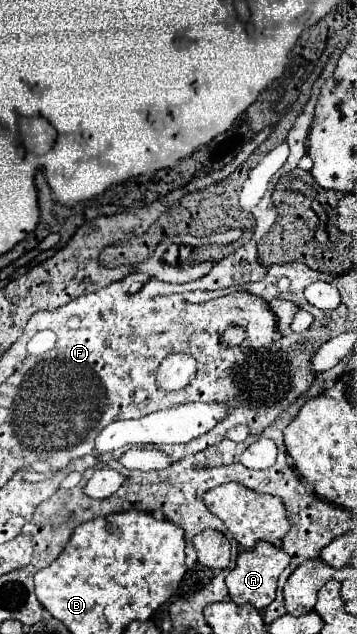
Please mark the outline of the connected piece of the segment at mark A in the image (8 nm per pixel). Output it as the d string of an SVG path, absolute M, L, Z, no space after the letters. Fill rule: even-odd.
M259 542L251 552L241 552L237 558L235 568L227 574L225 582L229 588L229 596L235 604L251 604L257 610L267 608L275 600L277 590L277 578L279 574L289 566L289 554L283 548L277 548L269 542Z

